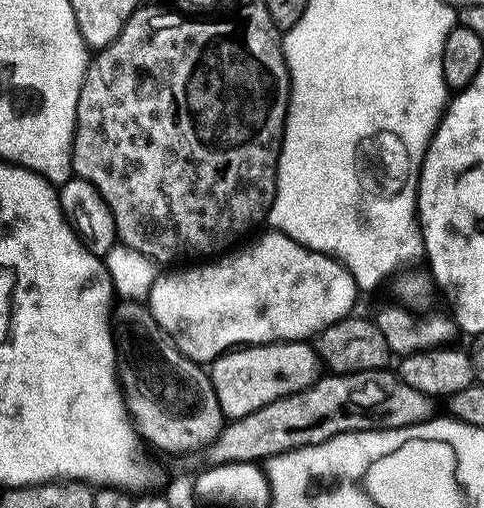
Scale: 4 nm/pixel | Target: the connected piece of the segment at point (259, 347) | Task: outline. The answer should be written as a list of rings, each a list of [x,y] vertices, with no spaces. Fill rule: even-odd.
[[[305,341],[258,343],[225,352],[213,360],[208,373],[221,414],[232,421],[255,413],[255,409],[263,409],[263,405],[271,405],[271,401],[279,401],[279,397],[307,389],[321,378],[323,364],[317,356],[316,346]]]

